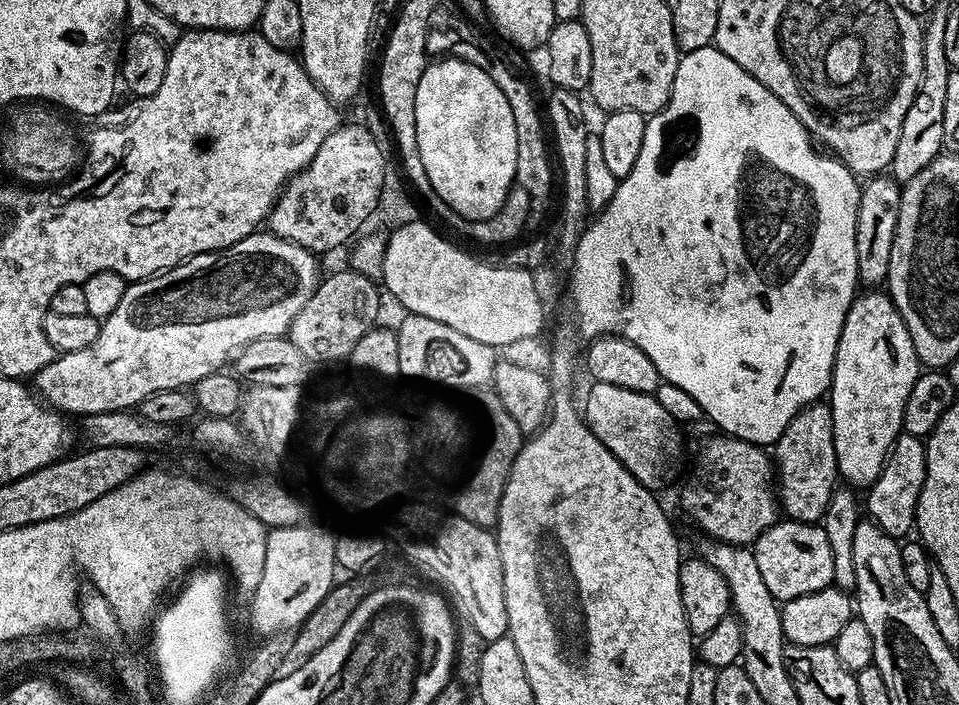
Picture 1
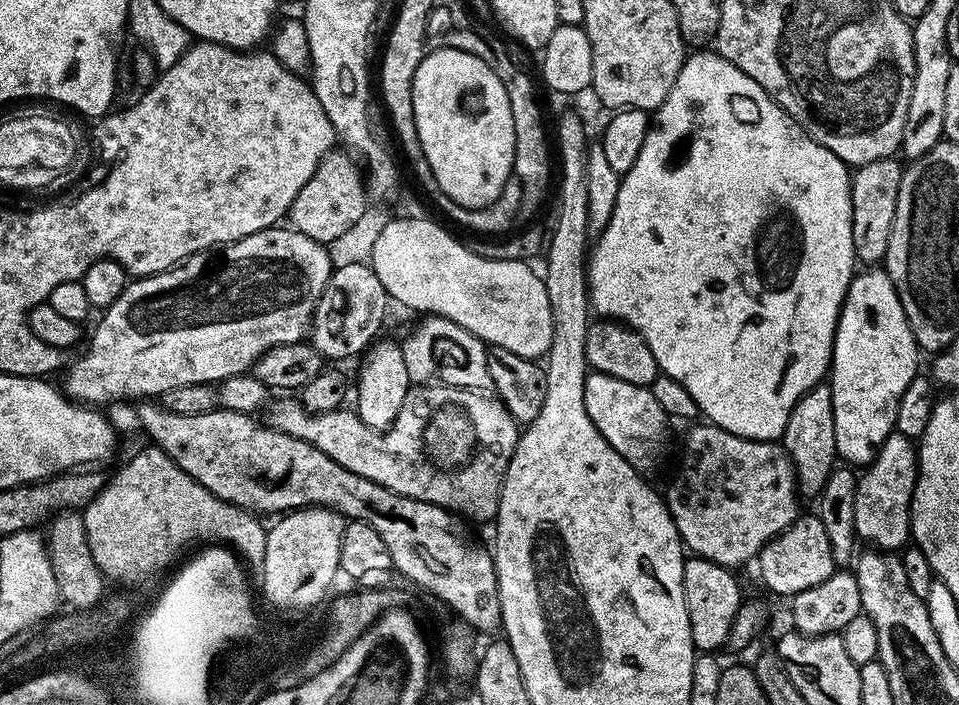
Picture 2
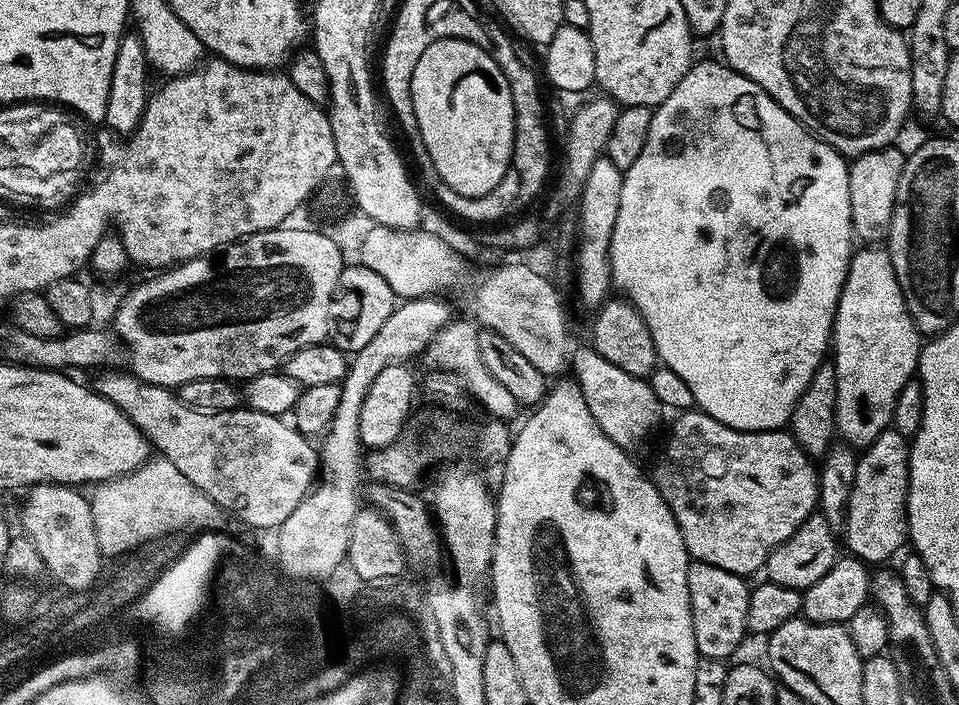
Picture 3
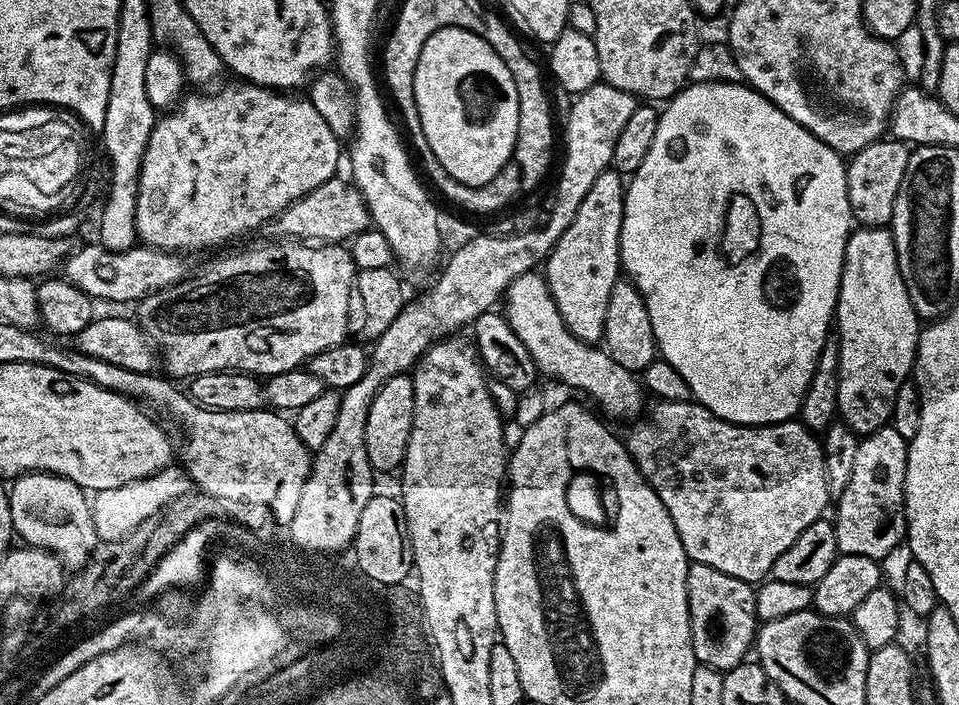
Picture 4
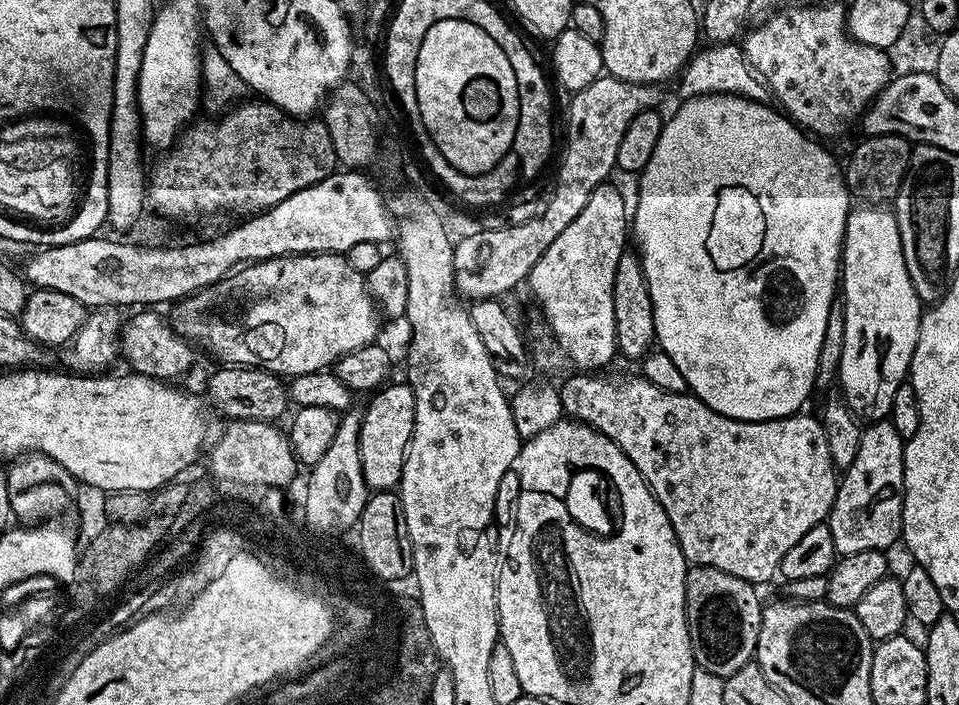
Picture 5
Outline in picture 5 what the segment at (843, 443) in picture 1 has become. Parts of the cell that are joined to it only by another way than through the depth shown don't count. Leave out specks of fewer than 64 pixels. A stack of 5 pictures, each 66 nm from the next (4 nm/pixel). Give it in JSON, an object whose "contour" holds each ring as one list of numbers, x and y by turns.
{"contour":[[884,206,856,207,848,213,842,249,846,338,838,388,855,417,873,422,891,417,894,394,898,394,898,386,909,379,914,346,918,342,922,301,914,290,914,282,910,282,910,274,906,274,895,211]]}

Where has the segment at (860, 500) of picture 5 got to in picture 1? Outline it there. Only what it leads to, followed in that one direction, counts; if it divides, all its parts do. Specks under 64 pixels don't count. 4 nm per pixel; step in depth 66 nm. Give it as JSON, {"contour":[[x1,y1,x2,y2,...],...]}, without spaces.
{"contour":[[902,432,892,444,888,460,882,466,878,478,866,489,868,495,867,519,873,520,887,536,904,538,913,531,916,523,916,507,926,482,926,446,919,436]]}

